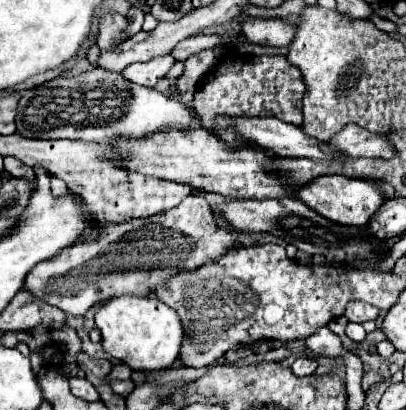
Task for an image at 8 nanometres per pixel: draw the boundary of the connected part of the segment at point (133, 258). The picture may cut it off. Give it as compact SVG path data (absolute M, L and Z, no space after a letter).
M190 195L178 207L174 207L166 213L160 213L160 215L152 215L146 219L132 219L126 223L98 225L96 239L82 239L82 241L74 243L72 247L66 247L60 255L52 257L50 261L38 263L26 277L24 289L30 289L36 297L62 309L68 315L84 315L92 305L104 303L112 297L120 297L120 295L146 297L158 285L164 285L174 275L194 271L208 261L220 259L230 249L240 249L240 247L242 245L236 241L236 233L226 227L220 227L216 223L216 215L214 215L210 203L200 195Z

